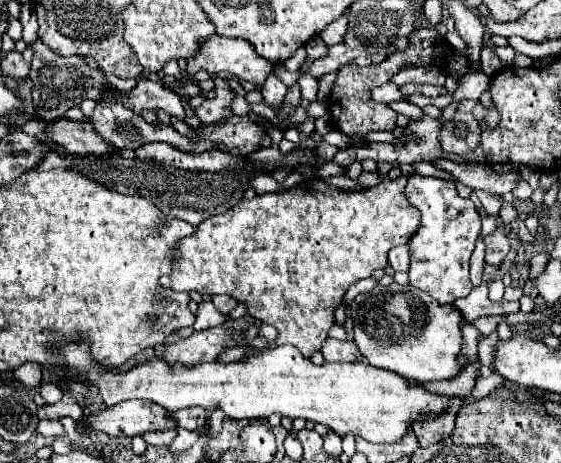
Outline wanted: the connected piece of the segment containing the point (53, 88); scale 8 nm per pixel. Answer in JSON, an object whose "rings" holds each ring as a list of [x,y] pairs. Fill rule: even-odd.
{"rings":[[[34,42],[30,44],[34,50],[32,58],[32,70],[30,70],[30,80],[32,80],[32,106],[34,114],[38,120],[50,122],[56,118],[62,118],[72,106],[80,106],[82,100],[94,100],[102,98],[102,86],[112,86],[104,72],[90,68],[80,56],[58,56],[54,54],[46,44]]]}

